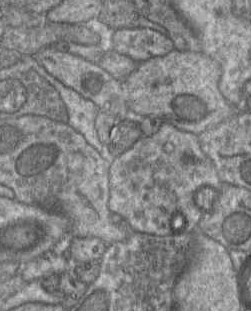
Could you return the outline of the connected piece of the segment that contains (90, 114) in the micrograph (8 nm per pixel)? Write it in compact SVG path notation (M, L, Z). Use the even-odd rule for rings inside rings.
M22 55L20 59L34 69L59 92L68 112L68 125L82 134L86 141L95 148L104 159L111 163L116 156L113 156L109 151L109 147L99 140L95 127L96 117L100 111L97 105L54 78L33 56Z

